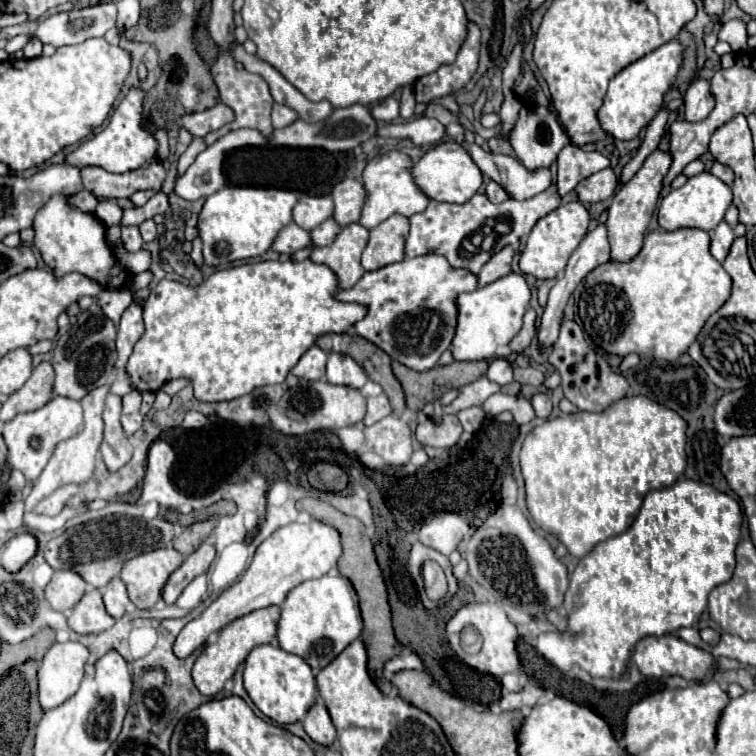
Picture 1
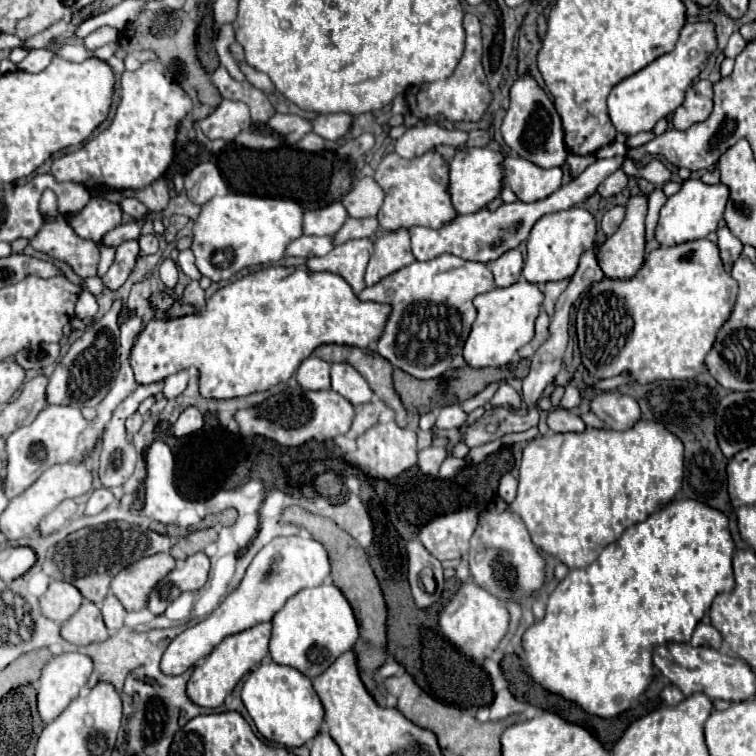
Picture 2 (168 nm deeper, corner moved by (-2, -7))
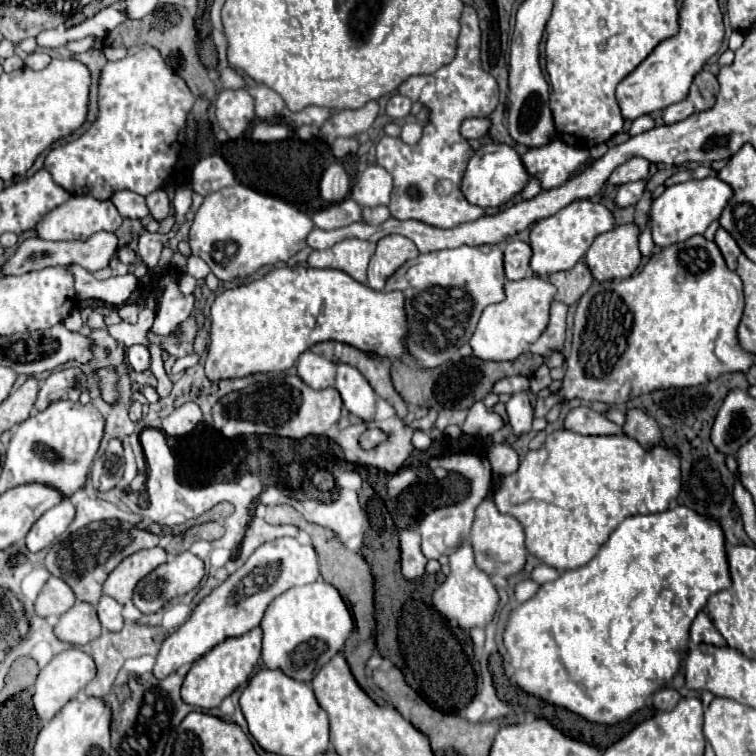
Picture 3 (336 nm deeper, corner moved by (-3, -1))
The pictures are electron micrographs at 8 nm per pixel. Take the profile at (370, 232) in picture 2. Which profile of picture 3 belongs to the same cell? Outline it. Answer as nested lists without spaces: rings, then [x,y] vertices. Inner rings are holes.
[[[375,206],[375,208],[363,208],[363,222],[365,224],[383,224],[389,218],[387,206]]]

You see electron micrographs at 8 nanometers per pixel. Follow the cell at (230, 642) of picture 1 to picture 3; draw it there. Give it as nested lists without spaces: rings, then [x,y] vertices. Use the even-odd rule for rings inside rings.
[[[257,626],[243,636],[227,638],[221,644],[217,644],[213,650],[201,656],[187,672],[181,688],[183,700],[191,706],[199,706],[205,710],[217,708],[223,698],[227,698],[237,686],[241,686],[249,678],[257,660],[261,658],[261,642],[263,642],[263,630]]]

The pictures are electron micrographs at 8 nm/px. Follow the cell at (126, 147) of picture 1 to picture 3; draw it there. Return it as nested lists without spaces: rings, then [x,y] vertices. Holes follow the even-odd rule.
[[[143,46],[141,52],[131,54],[119,62],[107,62],[99,80],[99,116],[91,128],[73,142],[53,148],[45,158],[45,168],[53,180],[71,194],[89,194],[95,198],[111,198],[119,190],[133,190],[141,196],[161,188],[177,162],[179,148],[183,144],[183,132],[187,114],[193,108],[195,96],[181,76],[173,72],[169,64],[153,46]]]

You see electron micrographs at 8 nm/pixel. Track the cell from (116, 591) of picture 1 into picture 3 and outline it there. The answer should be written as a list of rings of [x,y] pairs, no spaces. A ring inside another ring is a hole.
[[[103,596],[97,604],[97,614],[99,614],[99,620],[101,620],[101,626],[105,630],[111,630],[111,632],[119,632],[123,628],[123,606],[111,598],[111,596]]]

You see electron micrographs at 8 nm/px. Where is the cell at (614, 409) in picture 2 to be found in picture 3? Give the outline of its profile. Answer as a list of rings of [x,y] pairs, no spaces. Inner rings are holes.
[[[639,408],[627,410],[625,424],[621,428],[627,436],[639,440],[645,448],[651,448],[651,446],[661,442],[661,430],[659,430],[657,422]]]

